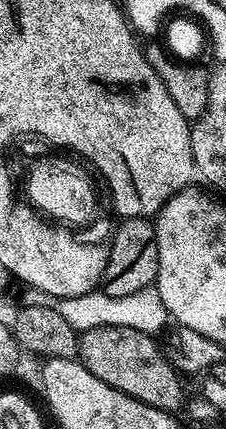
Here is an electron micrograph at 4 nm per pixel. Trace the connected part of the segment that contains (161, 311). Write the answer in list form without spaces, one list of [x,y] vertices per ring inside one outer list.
[[[148,285],[142,290],[135,291],[134,294],[113,296],[107,295],[100,289],[93,290],[85,295],[57,297],[48,295],[38,289],[24,288],[20,302],[27,306],[51,307],[75,327],[78,333],[87,330],[94,330],[101,326],[129,327],[135,331],[144,333],[160,334],[160,330],[169,323],[169,312],[163,305],[163,299],[159,296],[159,291],[155,285]]]

